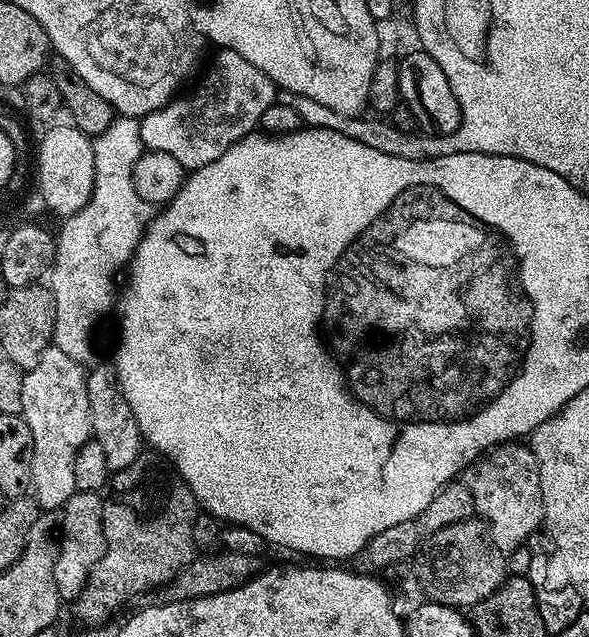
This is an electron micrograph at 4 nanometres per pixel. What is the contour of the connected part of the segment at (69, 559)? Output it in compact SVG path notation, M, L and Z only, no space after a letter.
M76 491L59 512L59 543L55 558L55 586L62 601L72 602L83 590L95 562L103 558L105 531L103 530L104 499L96 492Z

